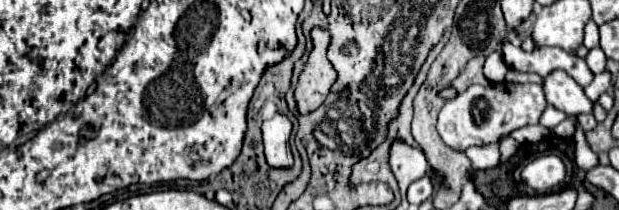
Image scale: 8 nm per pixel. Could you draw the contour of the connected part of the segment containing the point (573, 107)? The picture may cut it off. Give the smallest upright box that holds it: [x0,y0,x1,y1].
[543,70,593,116]

